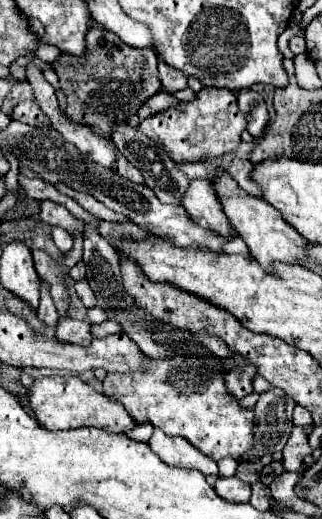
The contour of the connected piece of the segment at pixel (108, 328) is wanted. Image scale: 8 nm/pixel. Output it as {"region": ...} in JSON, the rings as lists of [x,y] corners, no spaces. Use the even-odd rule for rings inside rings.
{"region":[[[105,321],[99,326],[101,326],[102,330],[95,330],[93,332],[94,338],[105,338],[112,334],[123,333],[121,326],[113,321]]]}

